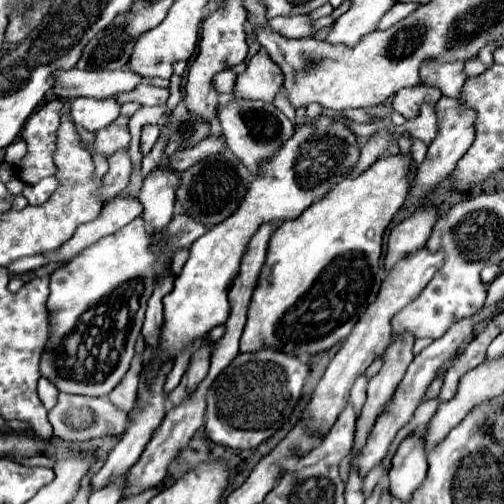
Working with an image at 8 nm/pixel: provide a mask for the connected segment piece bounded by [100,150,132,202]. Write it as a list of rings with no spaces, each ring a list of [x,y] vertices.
[[[126,150],[122,152],[116,152],[114,156],[108,158],[108,172],[104,174],[102,182],[104,182],[104,194],[100,194],[100,198],[104,198],[104,202],[108,198],[114,198],[116,194],[120,194],[126,184],[128,184],[128,178],[130,178],[130,156]]]

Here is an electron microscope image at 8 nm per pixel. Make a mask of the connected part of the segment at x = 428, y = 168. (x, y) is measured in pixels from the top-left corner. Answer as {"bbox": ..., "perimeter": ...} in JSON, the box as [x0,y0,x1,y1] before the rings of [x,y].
{"bbox":[408,96,476,204],"perimeter":[[[442,96],[436,102],[436,114],[438,114],[438,136],[434,142],[428,146],[426,160],[418,166],[418,176],[416,176],[416,186],[410,192],[408,204],[416,204],[424,200],[432,190],[438,188],[438,184],[450,176],[450,172],[456,168],[456,162],[462,158],[462,154],[472,146],[474,142],[474,122],[476,122],[476,112],[472,108],[462,108],[458,100]]]}

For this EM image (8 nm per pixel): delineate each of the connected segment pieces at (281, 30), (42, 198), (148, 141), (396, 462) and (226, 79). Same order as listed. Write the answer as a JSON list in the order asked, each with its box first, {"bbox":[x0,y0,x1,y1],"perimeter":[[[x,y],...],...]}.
[{"bbox":[268,16,312,38],"perimeter":[[[278,16],[268,20],[268,26],[286,38],[306,38],[312,34],[312,20],[308,16]]]},{"bbox":[22,176,58,204],"perimeter":[[[54,176],[50,178],[44,178],[40,184],[34,184],[34,186],[26,186],[22,190],[22,196],[28,198],[30,204],[42,204],[50,198],[50,194],[58,188],[58,180]]]},{"bbox":[140,124,160,154],"perimeter":[[[148,124],[148,126],[144,126],[144,128],[142,128],[140,148],[142,148],[142,152],[144,152],[144,154],[148,154],[148,152],[152,150],[152,146],[154,146],[154,142],[156,142],[158,134],[160,134],[160,130],[158,130],[158,126],[156,126],[156,124]]]},{"bbox":[390,430,428,500],"perimeter":[[[416,430],[408,438],[404,438],[392,458],[390,492],[400,500],[408,500],[426,478],[428,462],[426,450],[424,446],[420,446],[420,434],[422,432]]]},{"bbox":[212,70,236,94],"perimeter":[[[224,70],[212,78],[212,86],[216,88],[218,94],[230,94],[234,88],[234,80],[236,80],[236,74],[232,70]]]}]

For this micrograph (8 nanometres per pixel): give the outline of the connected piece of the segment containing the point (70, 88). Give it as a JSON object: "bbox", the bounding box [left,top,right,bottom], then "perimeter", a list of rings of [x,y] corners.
{"bbox":[54,70,146,98],"perimeter":[[[62,70],[56,74],[54,94],[60,98],[110,98],[146,82],[132,70]]]}

